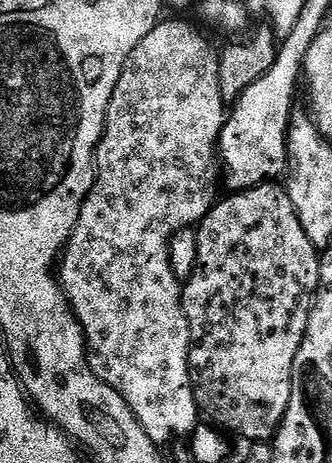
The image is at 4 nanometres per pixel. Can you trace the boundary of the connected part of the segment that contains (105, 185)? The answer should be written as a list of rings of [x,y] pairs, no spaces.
[[[169,19],[158,22],[157,26],[135,45],[131,57],[127,57],[123,73],[115,85],[115,93],[109,102],[107,117],[105,118],[105,134],[101,137],[101,144],[97,147],[95,160],[96,175],[93,187],[85,199],[83,209],[79,213],[79,221],[73,230],[73,236],[63,248],[63,254],[59,260],[59,282],[65,300],[72,307],[77,316],[77,324],[85,334],[85,356],[89,362],[88,370],[93,372],[93,377],[101,383],[111,385],[123,401],[135,413],[139,425],[151,437],[151,441],[158,445],[173,443],[176,439],[188,440],[199,426],[199,412],[193,382],[189,376],[189,326],[187,317],[183,313],[181,304],[182,280],[175,277],[169,260],[169,242],[175,237],[175,233],[182,231],[184,227],[193,227],[200,224],[201,218],[212,209],[218,202],[217,183],[219,187],[219,147],[221,142],[221,130],[225,127],[227,118],[227,105],[223,101],[223,93],[219,93],[219,61],[221,56],[218,48],[212,47],[195,28],[181,19]]]

